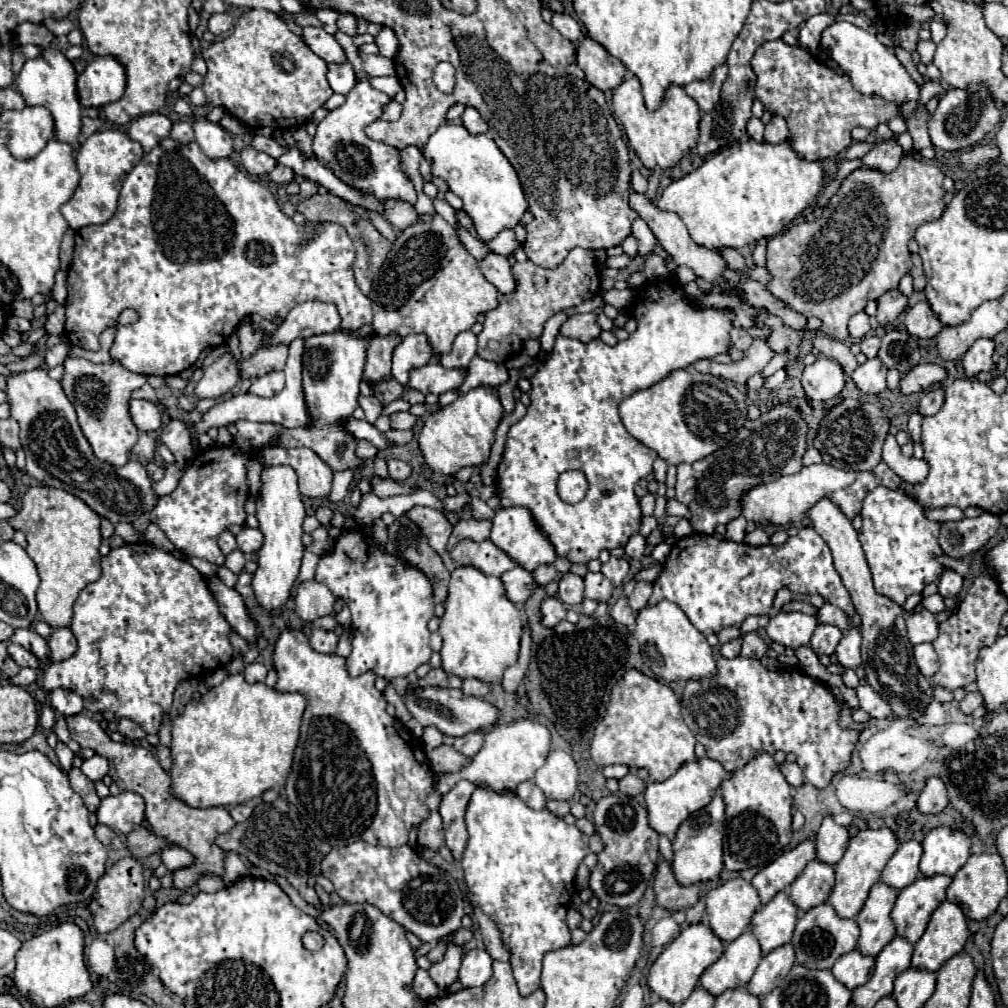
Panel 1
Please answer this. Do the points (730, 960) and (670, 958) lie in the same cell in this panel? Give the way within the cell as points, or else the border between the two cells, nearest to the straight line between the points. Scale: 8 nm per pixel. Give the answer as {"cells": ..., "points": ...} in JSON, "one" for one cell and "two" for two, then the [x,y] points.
{"cells":"two","points":[[699,985],[700,976],[706,971],[706,968],[714,964],[724,953],[725,943]]}

